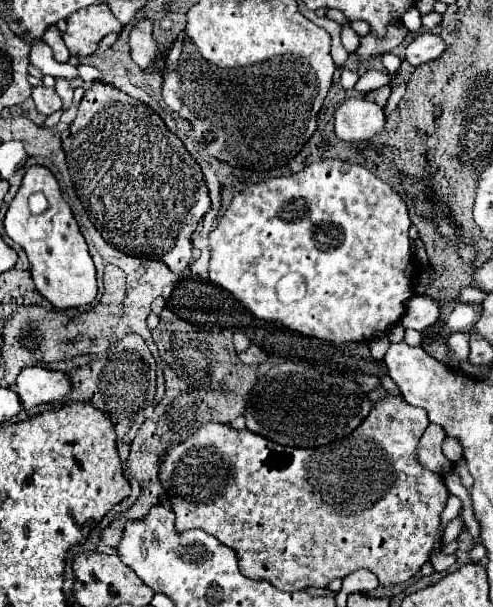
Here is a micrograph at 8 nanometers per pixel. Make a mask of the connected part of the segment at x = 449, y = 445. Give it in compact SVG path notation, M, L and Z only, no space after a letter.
M446 437L444 439L444 443L442 443L442 451L444 451L444 455L446 455L446 459L448 461L458 461L460 457L462 457L462 445L454 439L454 437Z

